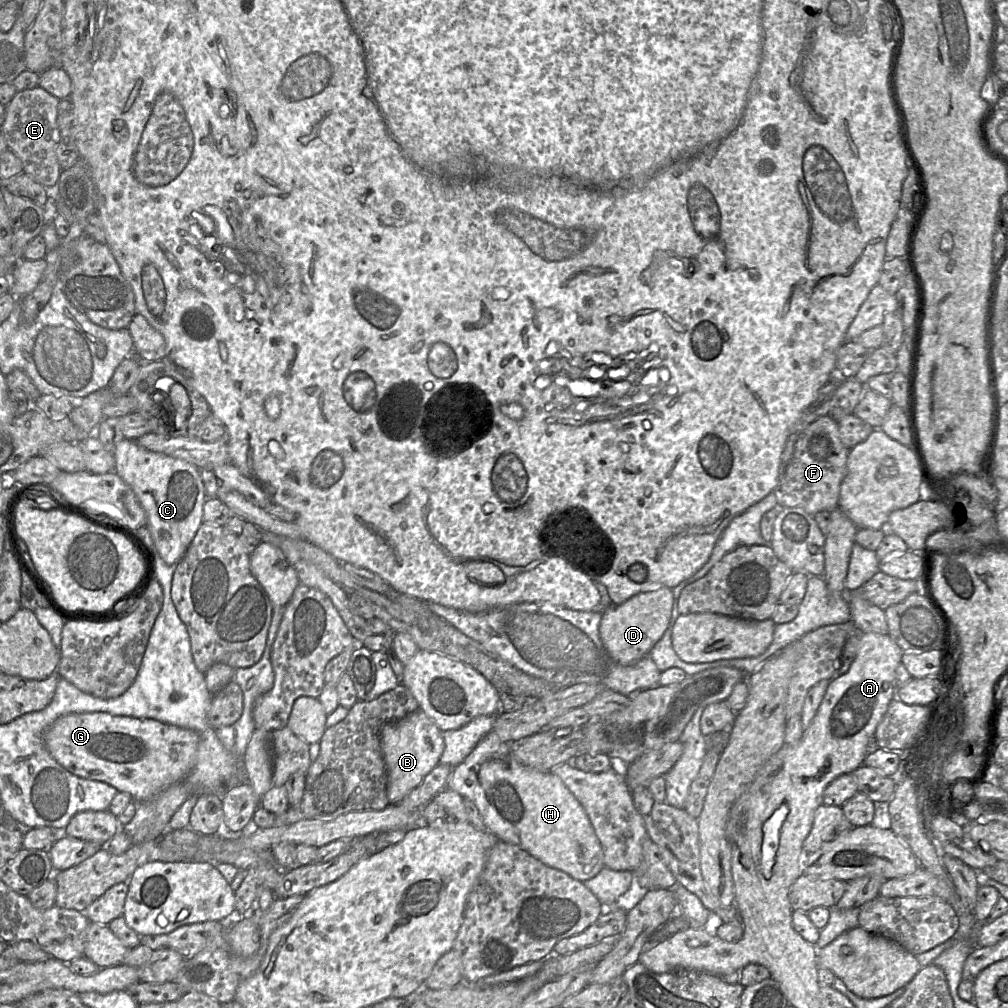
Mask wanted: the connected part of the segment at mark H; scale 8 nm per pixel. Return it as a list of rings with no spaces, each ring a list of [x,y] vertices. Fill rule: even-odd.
[[[489,732],[483,739],[479,741],[473,751],[463,760],[463,762],[454,767],[447,787],[459,793],[463,798],[469,799],[477,806],[487,830],[493,833],[500,841],[520,847],[541,861],[543,864],[564,872],[580,882],[585,882],[592,879],[603,868],[605,868],[602,845],[595,833],[588,815],[586,814],[580,802],[569,791],[563,781],[553,773],[553,771],[541,771],[518,763],[512,756],[510,743],[502,741],[495,732]]]

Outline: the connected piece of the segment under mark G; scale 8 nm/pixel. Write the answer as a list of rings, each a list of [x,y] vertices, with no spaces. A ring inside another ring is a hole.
[[[103,712],[67,714],[58,718],[45,732],[44,743],[50,755],[72,774],[109,784],[132,796],[137,803],[156,797],[172,784],[182,781],[193,769],[199,735],[190,729],[154,719],[113,716]]]

